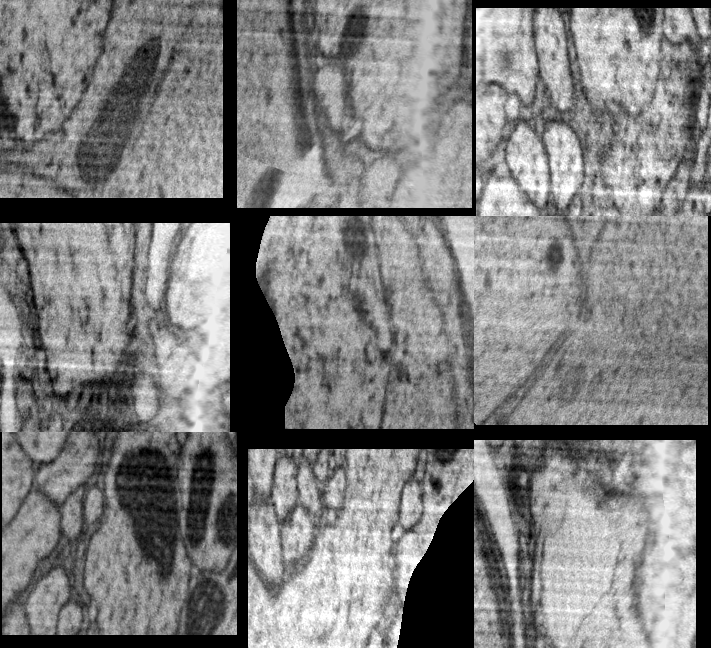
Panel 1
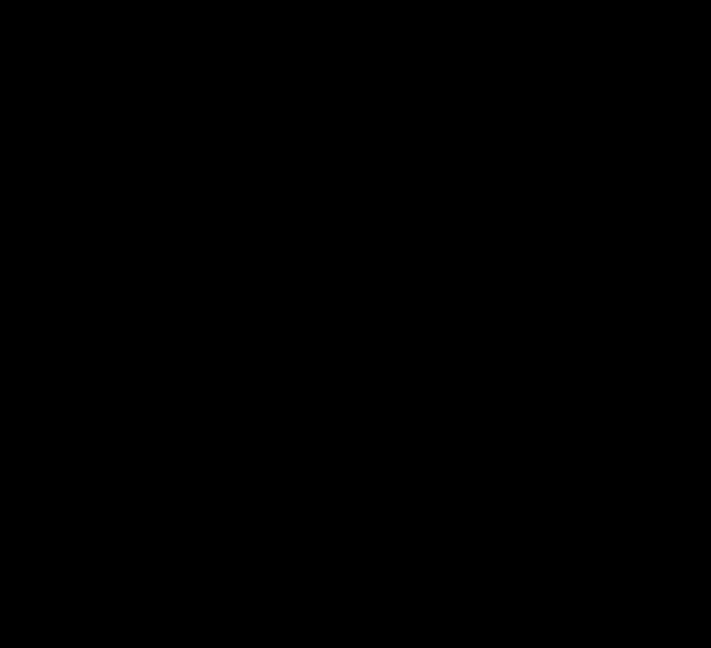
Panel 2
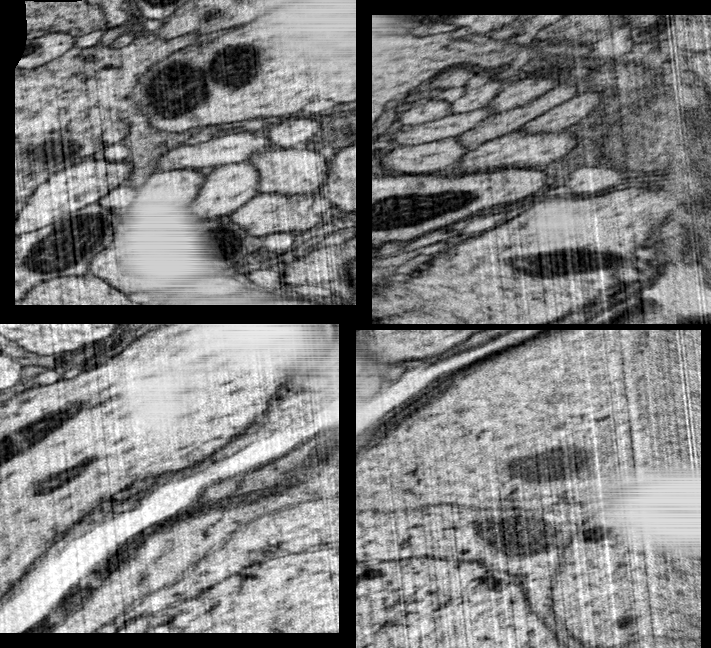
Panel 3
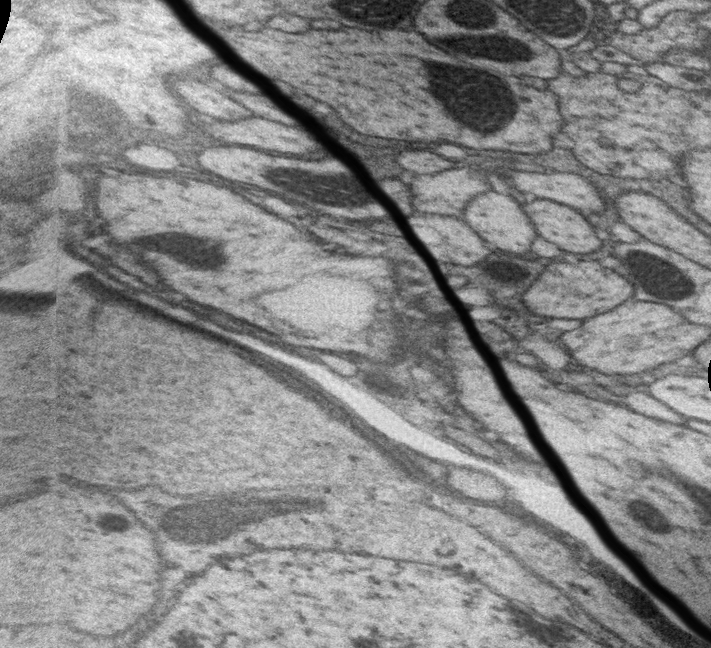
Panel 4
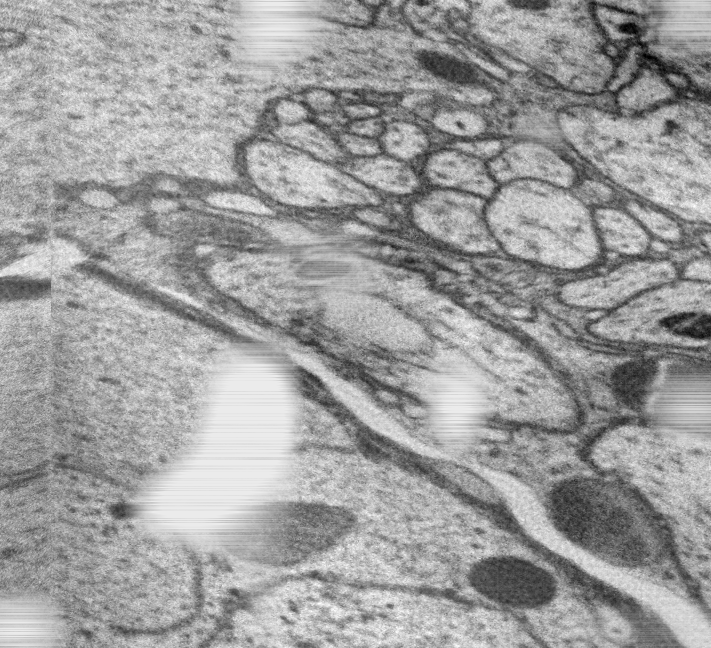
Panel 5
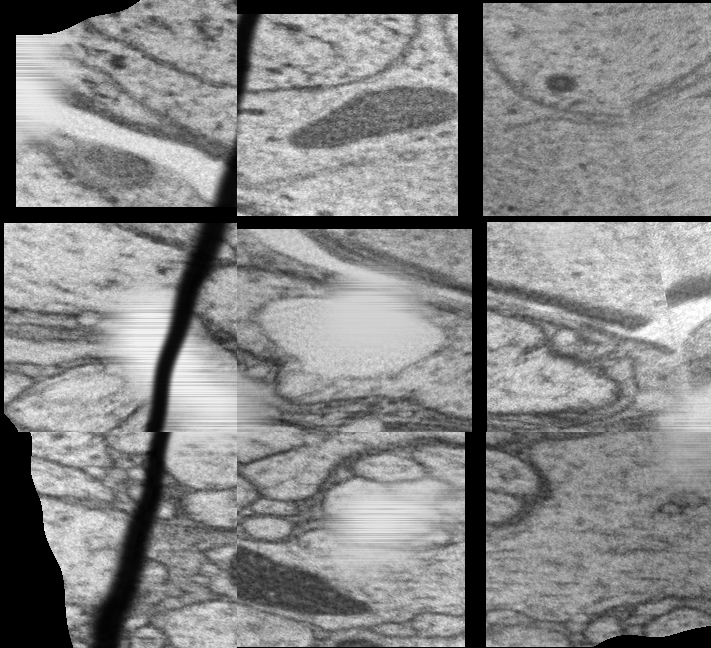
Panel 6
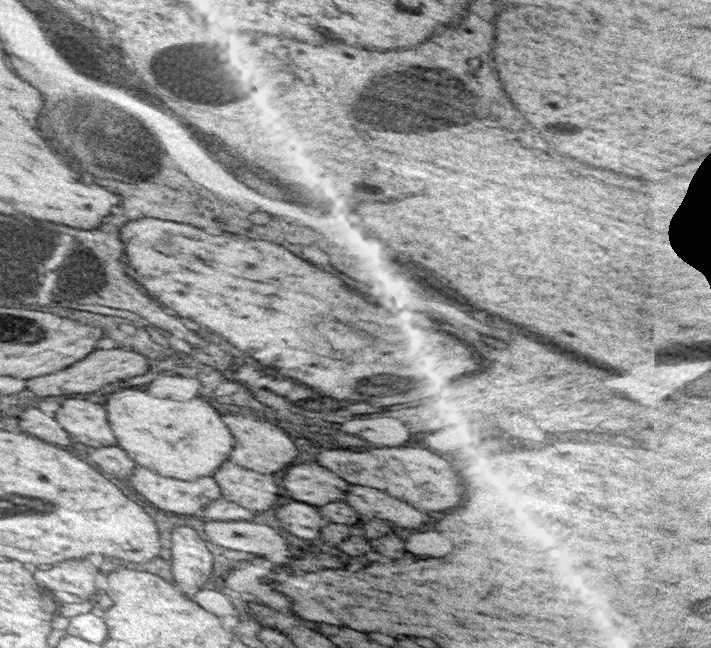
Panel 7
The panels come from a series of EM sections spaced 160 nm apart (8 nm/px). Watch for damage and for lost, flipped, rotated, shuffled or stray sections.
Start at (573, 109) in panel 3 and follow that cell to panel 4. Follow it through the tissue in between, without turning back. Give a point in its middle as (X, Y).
(224, 106)

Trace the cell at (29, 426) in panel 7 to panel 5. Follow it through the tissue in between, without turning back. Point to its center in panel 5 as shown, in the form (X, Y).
(663, 227)

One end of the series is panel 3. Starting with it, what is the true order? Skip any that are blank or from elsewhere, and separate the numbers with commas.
3, 4, 1, 6, 5, 7

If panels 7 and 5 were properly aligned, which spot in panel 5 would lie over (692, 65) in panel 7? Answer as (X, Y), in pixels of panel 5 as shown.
(13, 574)

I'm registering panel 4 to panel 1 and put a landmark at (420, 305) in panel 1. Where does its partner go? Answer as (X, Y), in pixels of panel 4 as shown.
(514, 561)

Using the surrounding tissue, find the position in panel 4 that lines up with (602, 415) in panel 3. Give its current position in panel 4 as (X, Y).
(104, 404)

